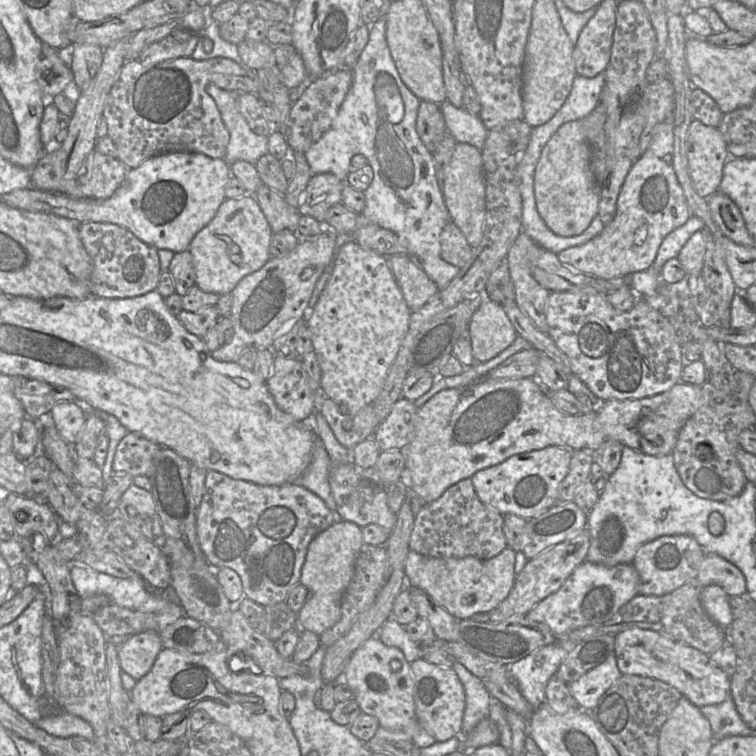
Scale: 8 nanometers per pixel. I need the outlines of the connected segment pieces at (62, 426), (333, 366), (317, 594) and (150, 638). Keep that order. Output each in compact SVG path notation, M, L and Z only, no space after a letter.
M59 401L50 411L50 417L60 436L73 445L86 422L87 415L75 401Z
M348 241L339 248L333 272L319 299L307 315L307 326L320 369L320 394L336 403L345 404L348 415L355 415L379 396L391 364L408 333L411 310L383 255Z
M345 520L333 523L311 540L300 577L300 584L308 590L308 596L297 613L302 629L320 636L339 621L342 597L352 577L362 544L361 527Z
M155 631L128 636L117 646L119 666L132 678L139 680L150 671L162 648L159 633Z

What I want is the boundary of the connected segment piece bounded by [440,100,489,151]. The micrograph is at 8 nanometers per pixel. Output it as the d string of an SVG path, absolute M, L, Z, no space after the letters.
M448 100L440 104L447 131L455 141L468 143L480 151L488 135L488 130L479 116L473 115L463 107L456 107Z

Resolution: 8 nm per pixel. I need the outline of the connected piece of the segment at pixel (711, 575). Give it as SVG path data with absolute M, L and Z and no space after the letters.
M706 552L696 579L703 587L712 584L721 586L728 596L744 596L747 593L742 571L715 553Z

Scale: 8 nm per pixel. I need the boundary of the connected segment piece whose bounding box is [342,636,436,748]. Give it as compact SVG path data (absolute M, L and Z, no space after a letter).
M377 636L369 638L353 653L342 678L353 691L361 711L376 717L379 726L407 732L418 748L426 748L436 742L418 721L410 663L399 648L383 644Z

